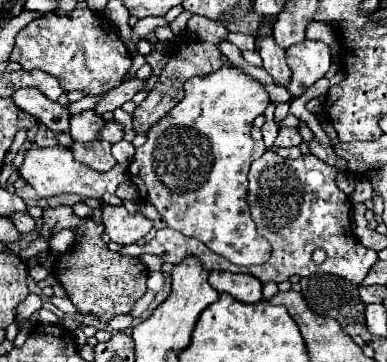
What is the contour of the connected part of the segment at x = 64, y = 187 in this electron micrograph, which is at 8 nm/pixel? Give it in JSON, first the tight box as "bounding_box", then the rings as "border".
{"bounding_box":[20,144,128,200],"border":[[[32,144],[32,148],[28,150],[28,154],[24,158],[24,164],[20,166],[20,176],[36,190],[36,194],[40,198],[52,198],[58,194],[78,194],[80,198],[98,198],[98,200],[106,192],[114,194],[118,184],[128,178],[124,164],[116,164],[108,172],[96,172],[84,164],[74,162],[72,152],[58,144],[50,146],[50,148],[40,148],[40,146]]]}

